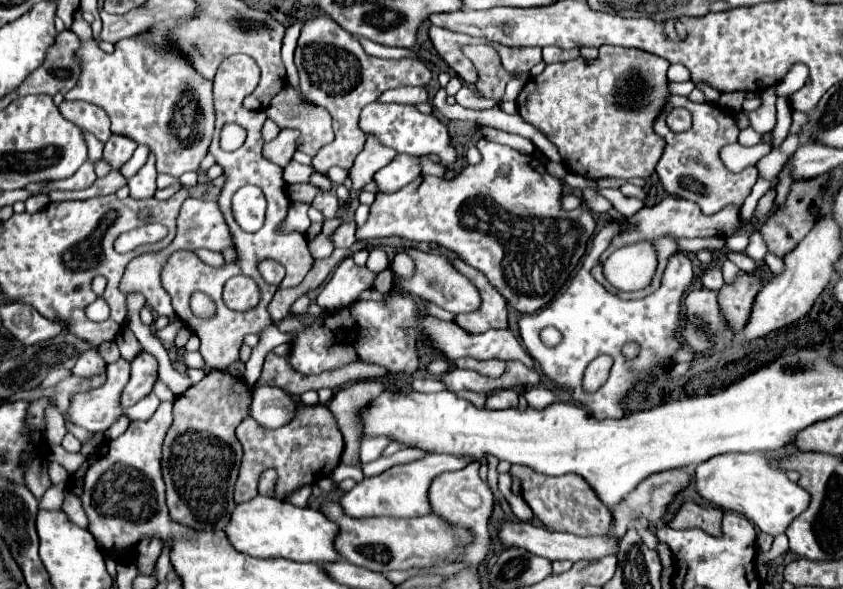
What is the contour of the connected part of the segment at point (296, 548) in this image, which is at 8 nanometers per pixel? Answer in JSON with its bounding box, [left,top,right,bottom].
[224,495,340,563]

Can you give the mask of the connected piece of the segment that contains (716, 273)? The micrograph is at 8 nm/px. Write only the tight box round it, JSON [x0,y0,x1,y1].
[702,267,724,291]

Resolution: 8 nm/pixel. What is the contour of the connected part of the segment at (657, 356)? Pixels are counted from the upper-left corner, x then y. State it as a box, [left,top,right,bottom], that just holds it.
[518,223,694,419]

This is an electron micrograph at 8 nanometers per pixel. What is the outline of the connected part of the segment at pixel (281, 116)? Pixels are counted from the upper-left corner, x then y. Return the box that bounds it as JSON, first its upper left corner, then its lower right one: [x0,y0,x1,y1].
[266,87,334,157]

